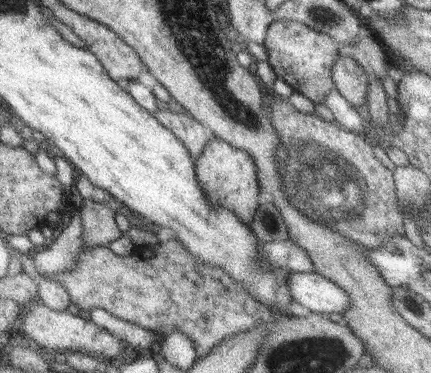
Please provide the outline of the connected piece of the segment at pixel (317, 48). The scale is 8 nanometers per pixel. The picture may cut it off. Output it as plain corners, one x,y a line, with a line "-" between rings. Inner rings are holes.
275,21
269,25
265,41
261,44
277,77
285,80
294,91
308,97
315,105
323,103
329,90
336,88
332,80
332,67
341,56
339,45
331,36
319,33
299,21

